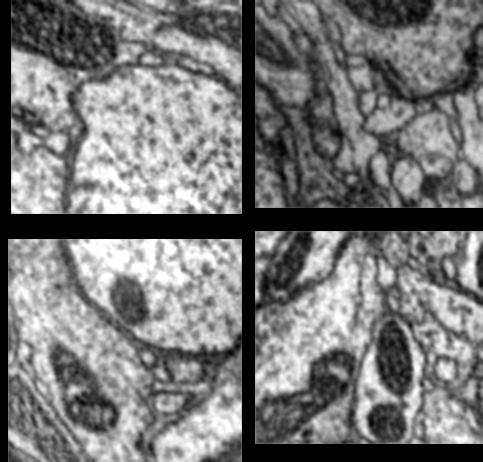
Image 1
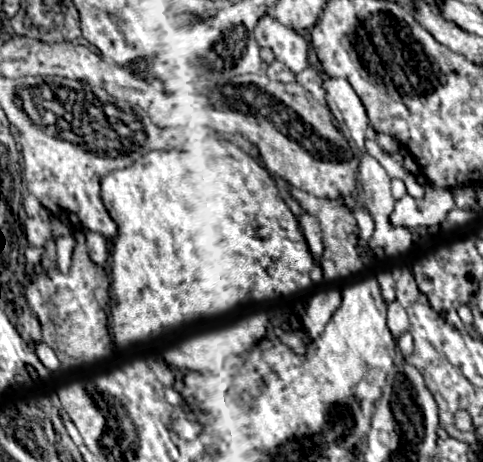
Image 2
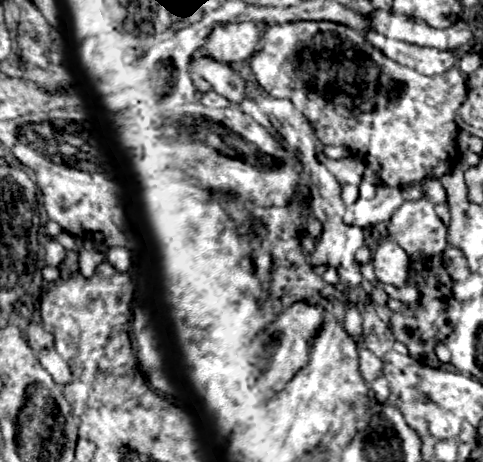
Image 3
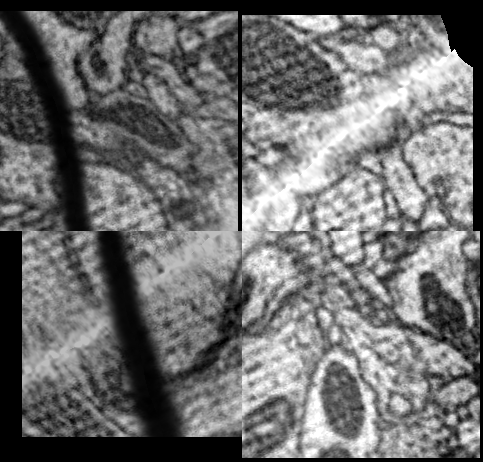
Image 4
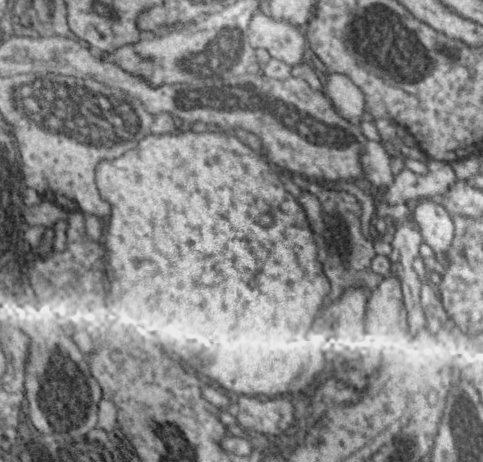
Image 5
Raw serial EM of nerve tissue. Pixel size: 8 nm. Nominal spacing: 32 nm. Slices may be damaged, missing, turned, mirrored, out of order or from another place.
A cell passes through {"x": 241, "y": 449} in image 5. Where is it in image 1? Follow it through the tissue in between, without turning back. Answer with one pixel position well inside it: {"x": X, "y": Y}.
{"x": 166, "y": 403}

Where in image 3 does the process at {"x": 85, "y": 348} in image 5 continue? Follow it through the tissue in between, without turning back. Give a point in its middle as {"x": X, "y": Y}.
{"x": 58, "y": 368}

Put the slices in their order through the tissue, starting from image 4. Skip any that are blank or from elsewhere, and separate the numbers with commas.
4, 1, 3, 2, 5

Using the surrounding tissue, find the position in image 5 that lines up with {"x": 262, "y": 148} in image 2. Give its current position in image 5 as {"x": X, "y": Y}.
{"x": 260, "y": 139}

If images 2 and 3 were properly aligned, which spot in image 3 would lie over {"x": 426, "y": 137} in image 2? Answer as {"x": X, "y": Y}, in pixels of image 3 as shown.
{"x": 380, "y": 145}

